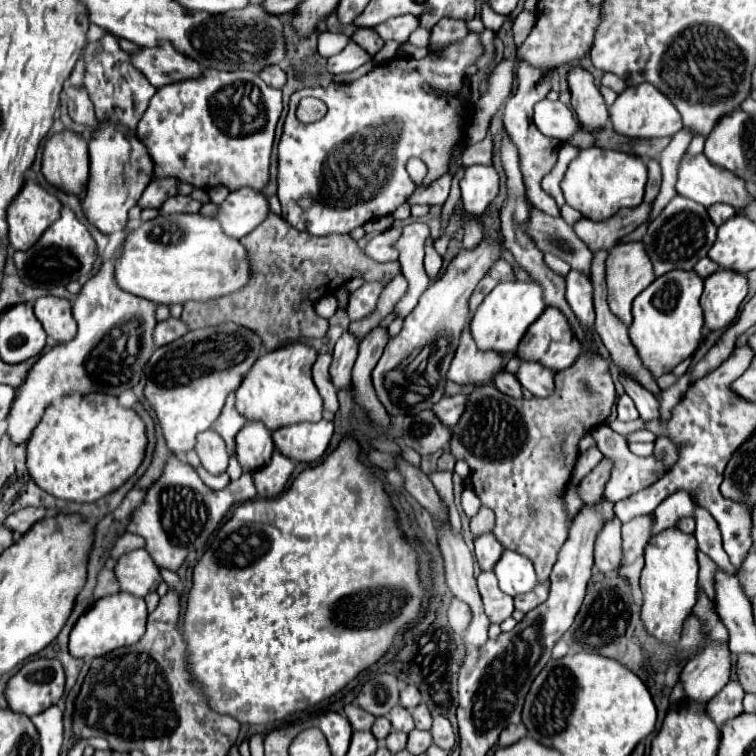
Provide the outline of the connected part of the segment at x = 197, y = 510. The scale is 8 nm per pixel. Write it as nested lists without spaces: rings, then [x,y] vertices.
[[[171,455],[161,479],[151,485],[143,505],[133,513],[127,531],[141,535],[147,541],[145,549],[159,567],[177,571],[191,549],[203,553],[209,535],[221,525],[233,505],[255,499],[255,495],[257,491],[251,473],[243,473],[237,481],[231,481],[221,491],[213,491],[201,481],[191,465],[181,463],[175,455]]]

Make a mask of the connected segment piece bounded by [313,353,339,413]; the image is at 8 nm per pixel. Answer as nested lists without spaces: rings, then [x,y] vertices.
[[[319,353],[315,365],[313,365],[313,381],[315,387],[319,389],[323,397],[323,409],[337,413],[339,403],[337,403],[337,387],[333,385],[329,377],[329,365],[331,365],[331,355],[329,353]]]

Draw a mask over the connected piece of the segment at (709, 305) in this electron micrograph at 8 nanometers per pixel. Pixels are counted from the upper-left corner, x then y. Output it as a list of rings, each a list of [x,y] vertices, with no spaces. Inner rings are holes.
[[[719,269],[717,273],[705,279],[705,291],[701,299],[703,321],[709,331],[729,327],[737,313],[739,305],[747,295],[747,277],[737,271]]]

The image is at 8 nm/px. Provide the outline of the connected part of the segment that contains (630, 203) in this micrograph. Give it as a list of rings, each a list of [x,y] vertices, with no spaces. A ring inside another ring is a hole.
[[[591,147],[581,149],[577,159],[569,163],[567,173],[561,181],[561,189],[569,207],[581,211],[583,217],[591,221],[605,221],[623,207],[637,207],[643,201],[645,183],[647,183],[647,165],[641,157]]]

